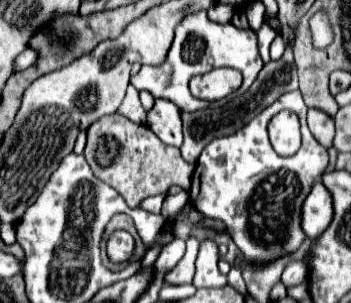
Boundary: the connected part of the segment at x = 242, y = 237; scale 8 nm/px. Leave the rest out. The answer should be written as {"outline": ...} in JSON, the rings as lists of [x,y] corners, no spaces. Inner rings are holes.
{"outline":[[[300,91],[284,93],[272,107],[266,107],[260,115],[256,115],[248,125],[238,129],[236,133],[228,137],[218,137],[214,139],[208,147],[204,147],[194,181],[190,187],[190,199],[198,211],[202,211],[208,219],[222,221],[226,227],[226,233],[232,237],[240,253],[244,255],[246,265],[268,265],[284,255],[294,253],[302,241],[306,239],[306,233],[302,231],[302,203],[306,201],[308,193],[312,191],[312,185],[322,179],[322,175],[328,169],[328,151],[312,137],[312,133],[306,127],[306,103],[302,99]],[[280,111],[292,111],[298,115],[300,125],[302,125],[302,149],[294,157],[280,157],[268,139],[268,121],[280,113]]]}

